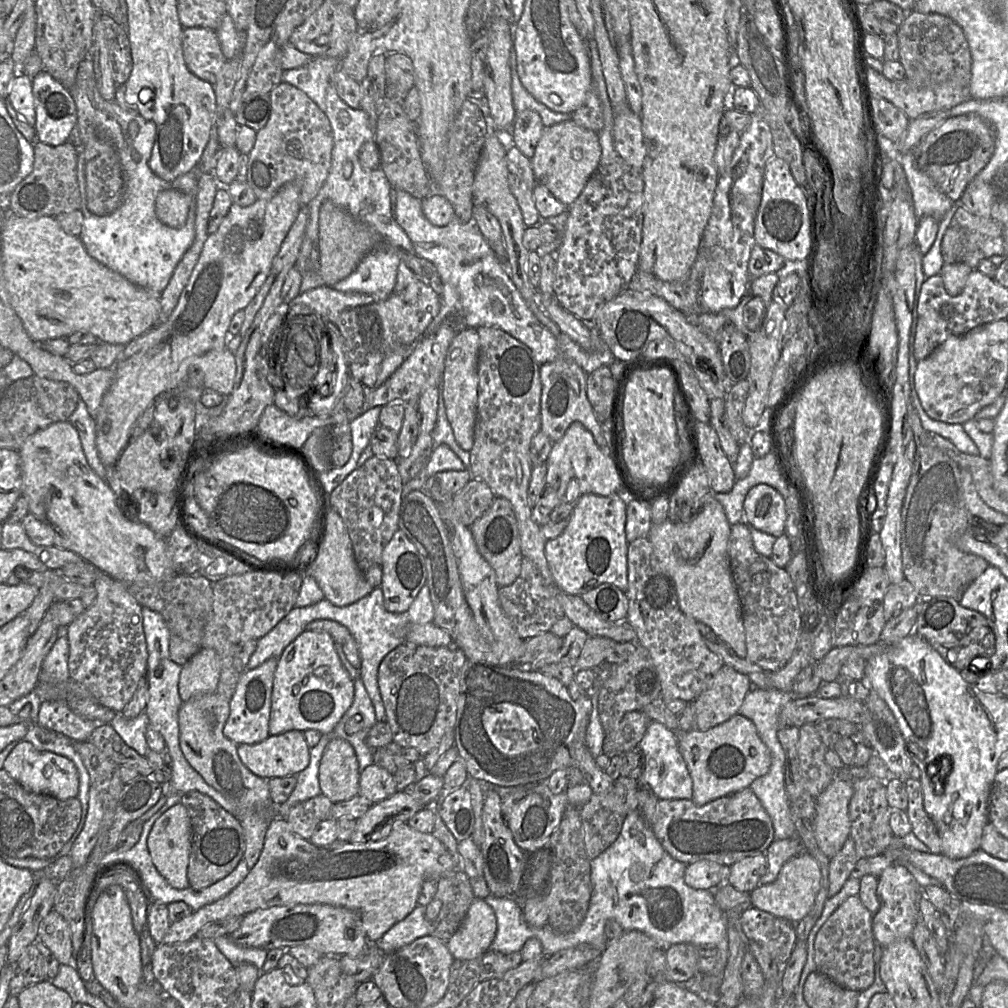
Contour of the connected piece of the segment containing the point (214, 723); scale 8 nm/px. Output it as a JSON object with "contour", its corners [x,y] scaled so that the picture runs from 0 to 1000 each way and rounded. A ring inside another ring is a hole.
{"contour":[[[215,687],[196,688],[182,696],[177,706],[179,742],[186,756],[203,776],[237,801],[243,834],[241,852],[249,862],[257,852],[267,814],[271,811],[263,811],[256,803],[266,800],[270,794],[266,774],[253,769],[240,757],[235,748],[235,738],[221,728],[227,707],[228,694]]]}

